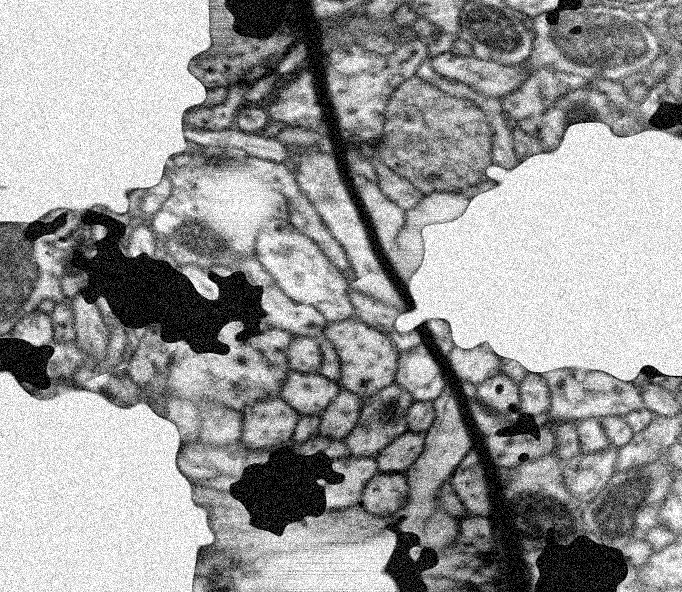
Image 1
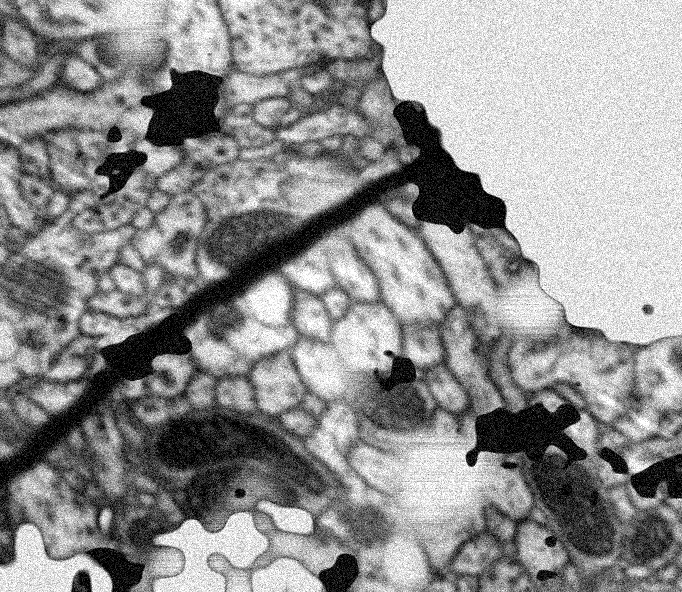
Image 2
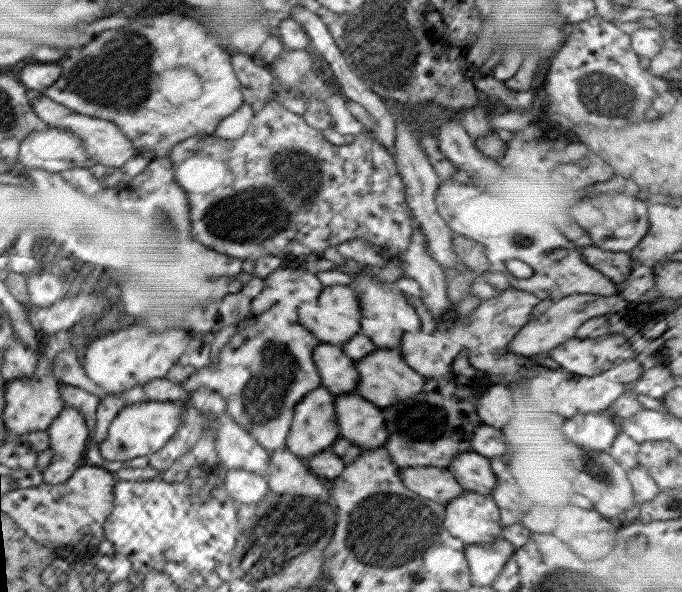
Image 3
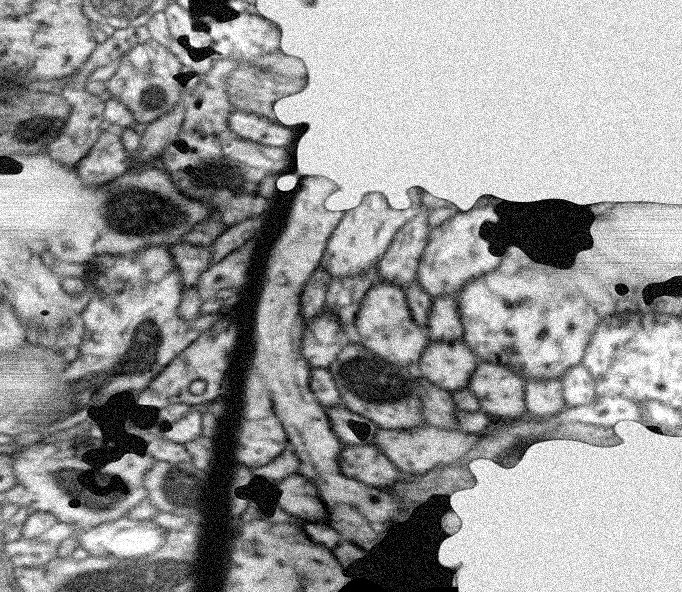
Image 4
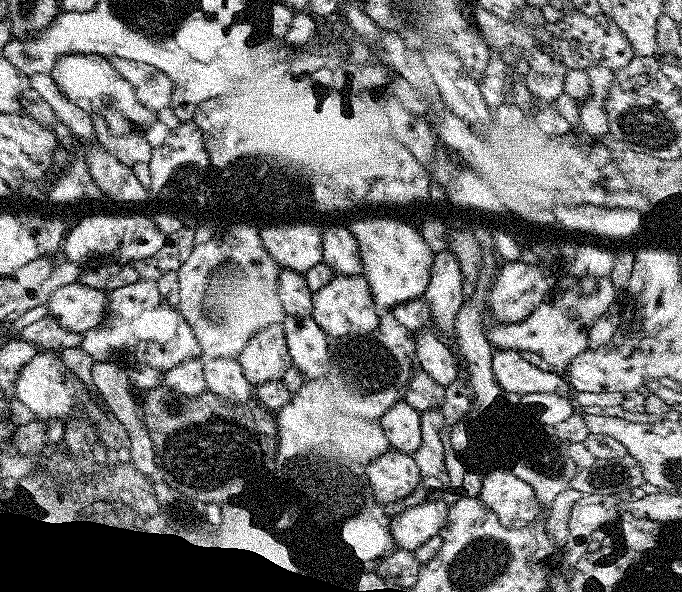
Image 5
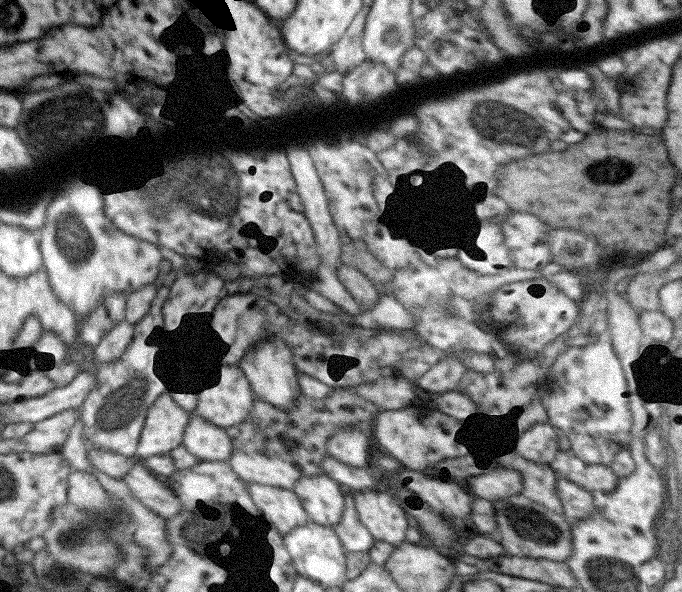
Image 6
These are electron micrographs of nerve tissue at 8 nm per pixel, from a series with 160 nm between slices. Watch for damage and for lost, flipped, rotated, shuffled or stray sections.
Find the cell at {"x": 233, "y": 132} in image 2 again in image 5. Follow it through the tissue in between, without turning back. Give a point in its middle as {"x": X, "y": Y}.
{"x": 267, "y": 52}

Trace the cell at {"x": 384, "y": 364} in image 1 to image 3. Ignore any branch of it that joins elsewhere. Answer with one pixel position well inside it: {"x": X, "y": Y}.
{"x": 386, "y": 379}

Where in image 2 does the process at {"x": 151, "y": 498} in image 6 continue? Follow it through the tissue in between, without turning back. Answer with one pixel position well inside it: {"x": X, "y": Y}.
{"x": 237, "y": 394}

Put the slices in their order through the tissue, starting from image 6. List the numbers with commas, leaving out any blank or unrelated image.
6, 3, 5, 2, 4, 1

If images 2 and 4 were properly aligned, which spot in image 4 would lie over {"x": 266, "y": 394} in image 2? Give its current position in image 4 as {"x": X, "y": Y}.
{"x": 516, "y": 404}

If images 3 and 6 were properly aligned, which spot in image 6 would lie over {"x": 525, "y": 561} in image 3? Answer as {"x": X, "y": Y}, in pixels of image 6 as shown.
{"x": 353, "y": 589}

